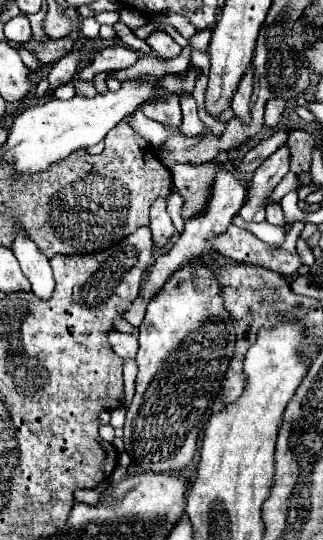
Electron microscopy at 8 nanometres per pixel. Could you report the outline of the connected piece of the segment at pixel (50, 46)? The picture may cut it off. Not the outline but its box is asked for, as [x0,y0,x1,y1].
[27,23,79,65]

